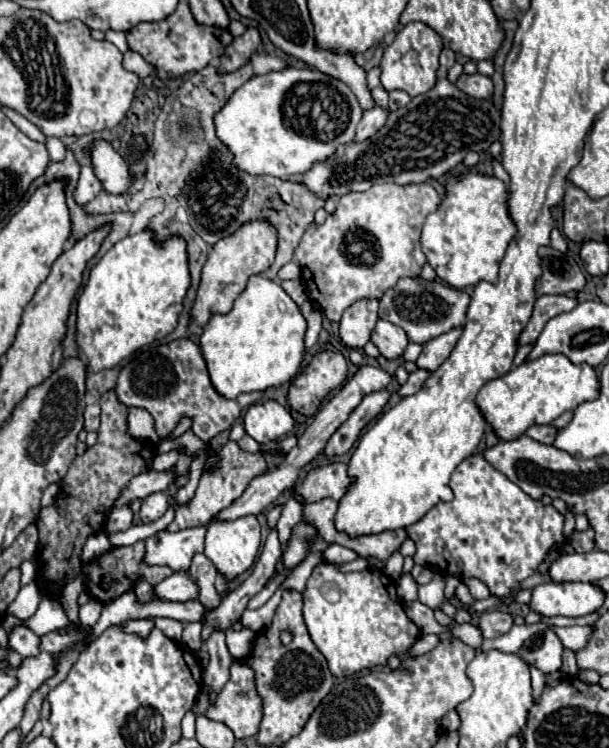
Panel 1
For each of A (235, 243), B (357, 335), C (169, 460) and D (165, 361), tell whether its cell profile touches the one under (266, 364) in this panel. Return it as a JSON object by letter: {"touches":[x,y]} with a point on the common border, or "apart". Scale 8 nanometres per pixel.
{"A":{"touches":[234,299]},"B":"apart","C":"apart","D":{"touches":[212,383]}}

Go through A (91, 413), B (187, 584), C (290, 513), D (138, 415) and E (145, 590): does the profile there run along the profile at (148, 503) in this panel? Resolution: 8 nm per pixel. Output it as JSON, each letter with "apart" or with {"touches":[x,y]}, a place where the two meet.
{"A":"apart","B":"apart","C":"apart","D":"apart","E":"apart"}

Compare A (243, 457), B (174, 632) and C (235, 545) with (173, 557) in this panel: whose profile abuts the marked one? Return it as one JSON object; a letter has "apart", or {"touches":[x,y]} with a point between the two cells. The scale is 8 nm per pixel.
{"A":{"touches":[185,528]},"B":"apart","C":{"touches":[204,539]}}

